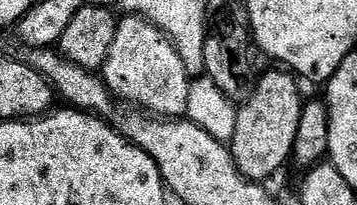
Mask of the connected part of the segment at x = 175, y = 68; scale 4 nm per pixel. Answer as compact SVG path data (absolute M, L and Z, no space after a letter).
M125 16L118 21L115 44L111 44L111 52L103 67L103 81L114 99L122 98L125 102L134 102L135 105L142 106L145 112L158 119L177 120L185 114L191 85L190 75L186 74L183 60L177 49L173 47L173 43L166 38L165 33L153 23L145 21L144 18Z

